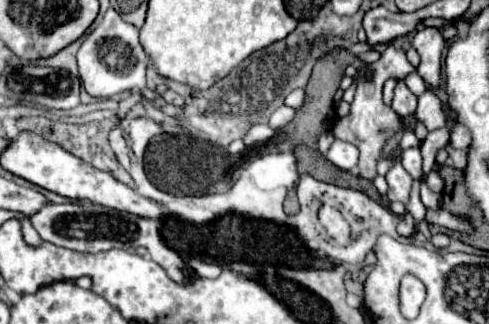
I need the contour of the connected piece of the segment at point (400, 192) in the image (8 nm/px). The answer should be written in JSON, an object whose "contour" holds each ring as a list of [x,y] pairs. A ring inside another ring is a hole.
{"contour":[[[395,161],[395,165],[391,167],[391,171],[385,177],[389,183],[389,191],[387,191],[389,201],[401,201],[403,205],[407,205],[409,193],[411,193],[411,175],[407,175],[403,165]]]}

